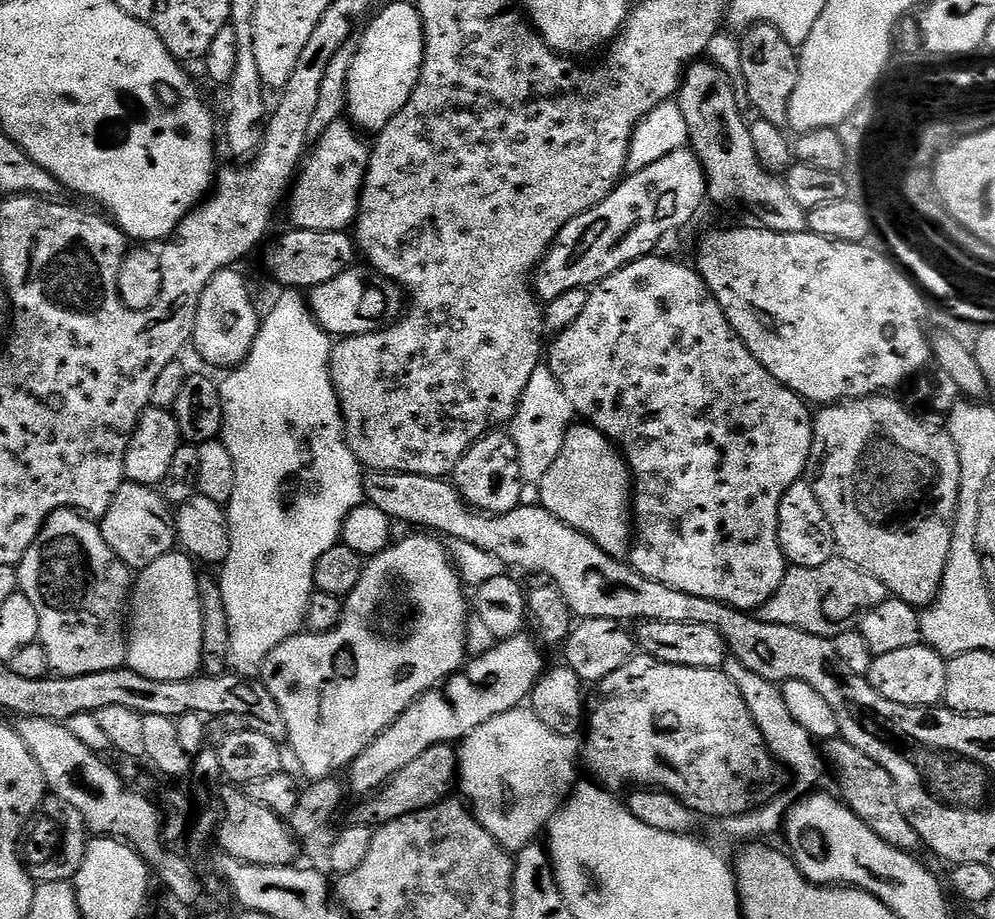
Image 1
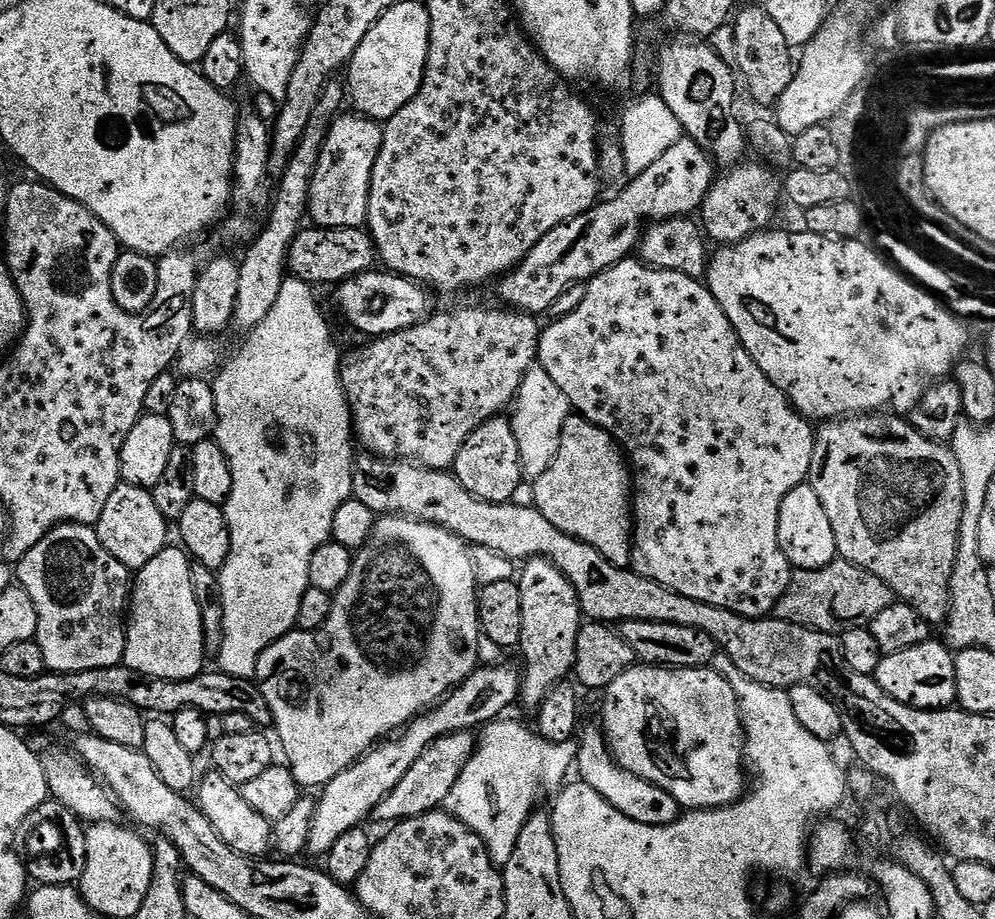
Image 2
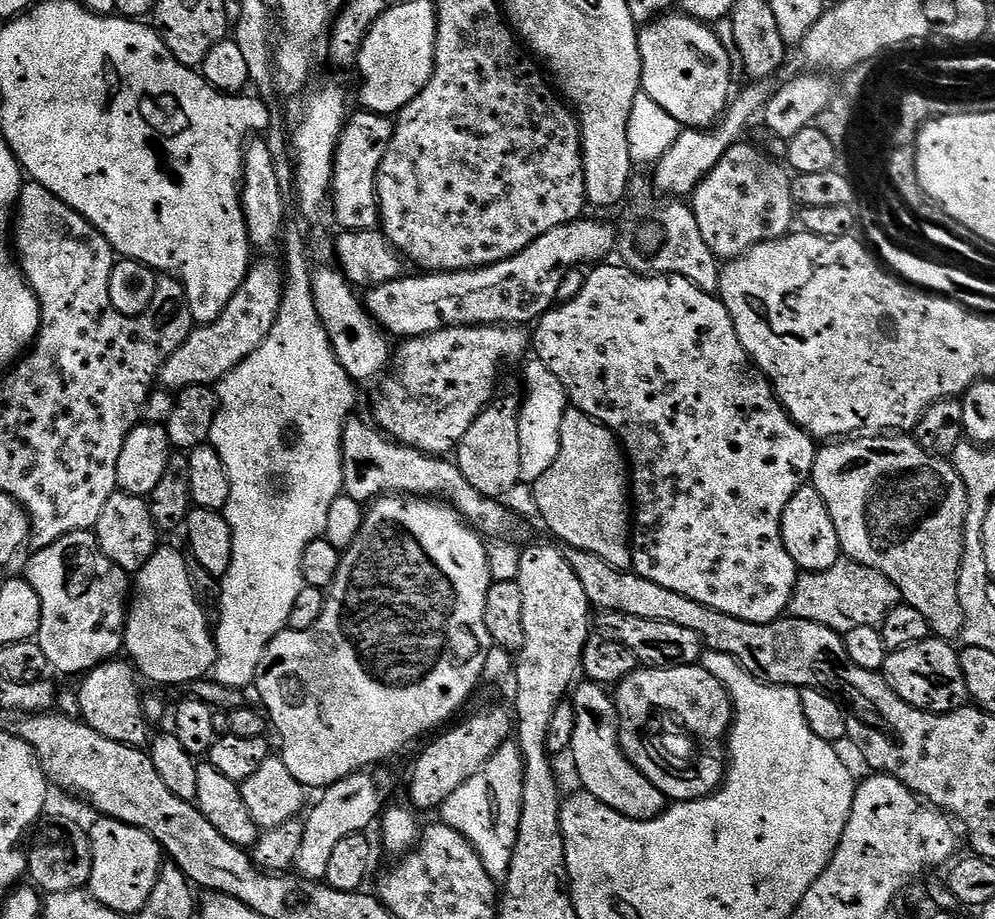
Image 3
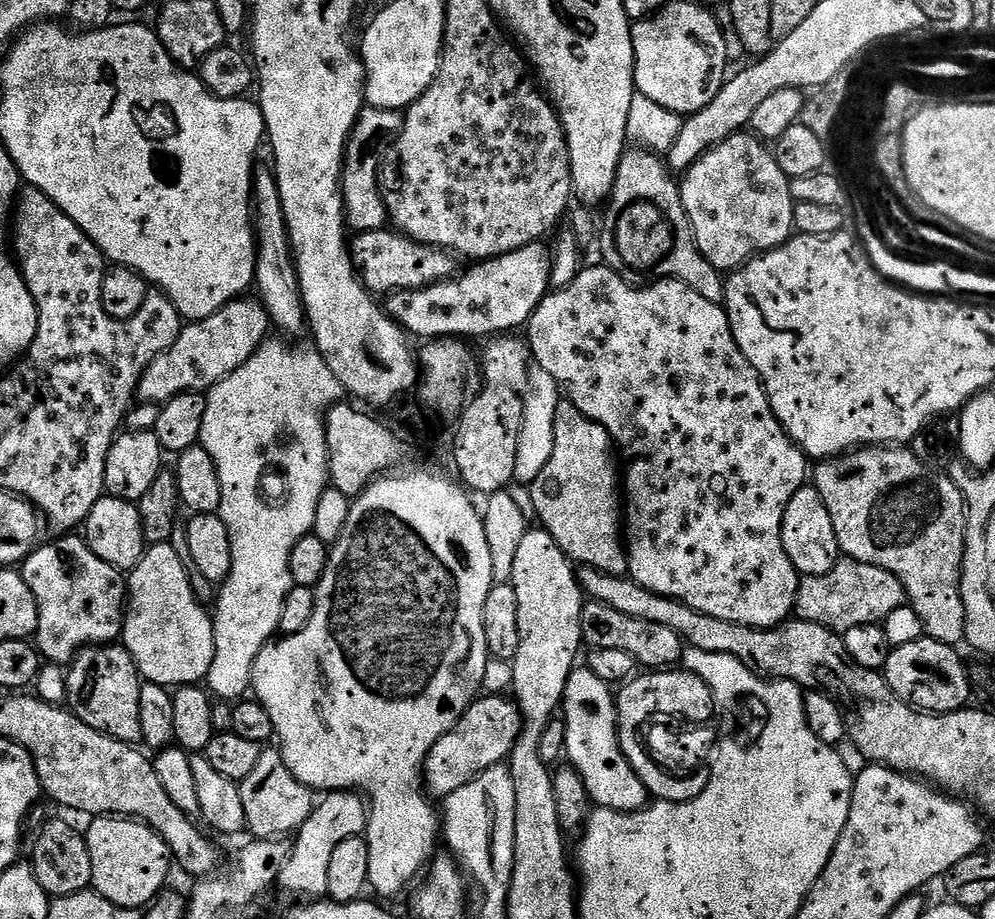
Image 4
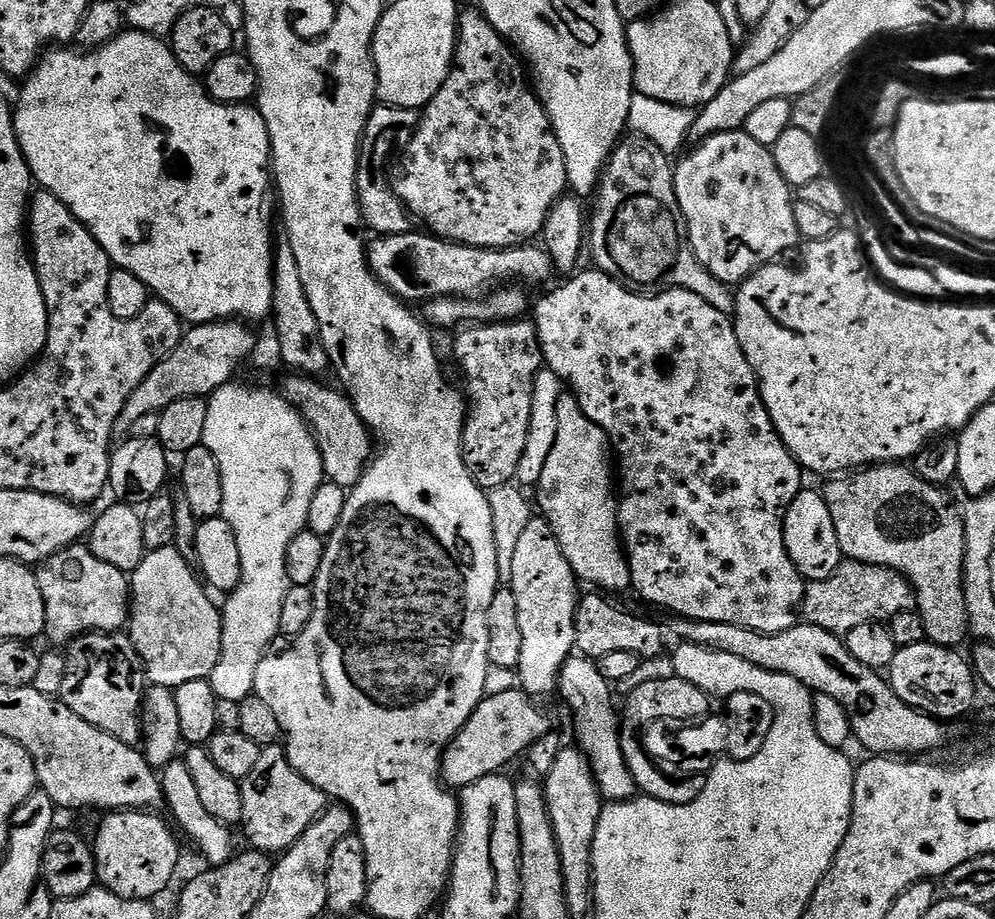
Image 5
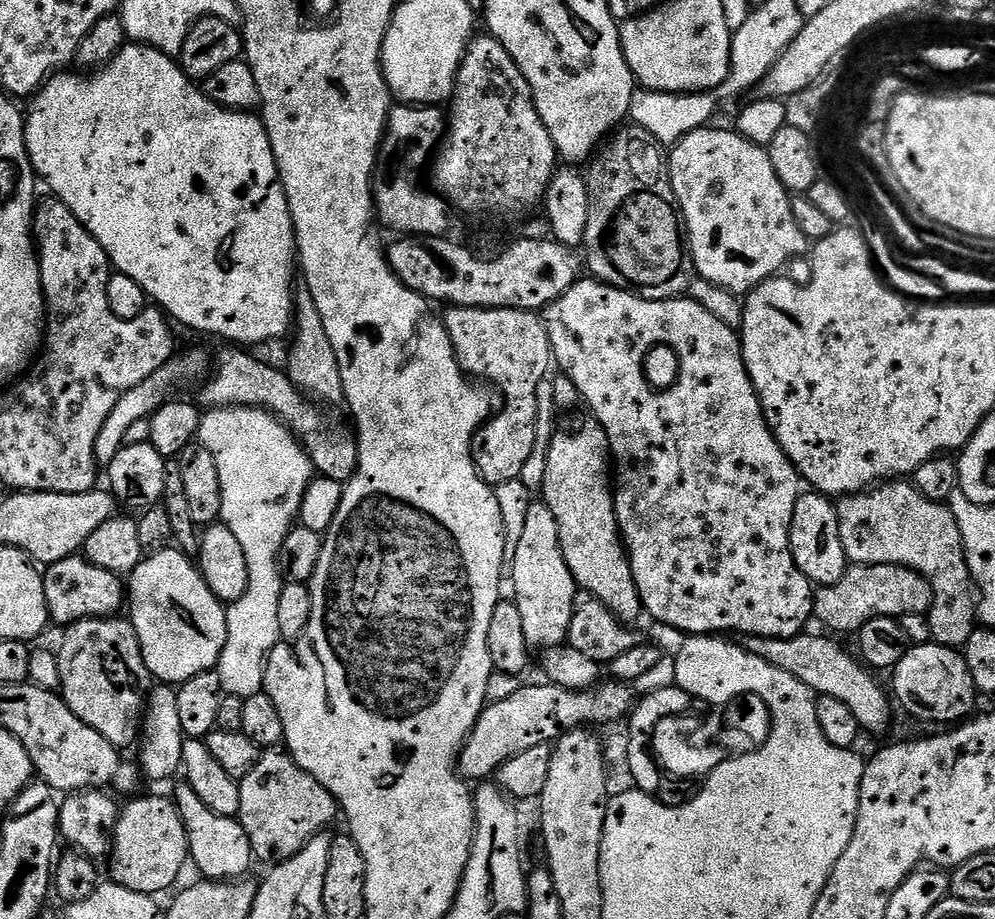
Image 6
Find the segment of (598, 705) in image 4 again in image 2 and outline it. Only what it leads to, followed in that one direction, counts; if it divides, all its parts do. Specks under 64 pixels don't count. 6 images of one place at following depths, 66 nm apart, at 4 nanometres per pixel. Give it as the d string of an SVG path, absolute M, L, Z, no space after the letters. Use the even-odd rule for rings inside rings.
M599 727L586 728L578 736L574 765L575 771L577 773L580 771L579 779L583 783L594 786L594 790L598 790L598 794L602 794L610 802L610 806L614 806L614 810L626 814L626 818L634 822L642 822L646 826L666 826L680 819L682 815L680 804L669 792L663 792L658 786L621 768L608 751L608 741L604 739L603 731Z

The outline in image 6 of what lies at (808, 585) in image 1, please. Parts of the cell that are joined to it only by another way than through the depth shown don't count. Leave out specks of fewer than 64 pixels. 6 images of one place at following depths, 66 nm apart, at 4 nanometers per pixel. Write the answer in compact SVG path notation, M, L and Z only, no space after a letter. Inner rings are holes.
M852 564L842 574L842 578L838 578L838 582L823 585L814 596L815 619L817 621L820 619L829 628L829 630L827 629L829 633L852 632L852 634L856 634L859 633L862 626L866 626L866 622L870 622L874 618L883 616L899 618L906 614L927 614L931 608L932 587L930 582L926 578L922 578L922 574L897 564Z

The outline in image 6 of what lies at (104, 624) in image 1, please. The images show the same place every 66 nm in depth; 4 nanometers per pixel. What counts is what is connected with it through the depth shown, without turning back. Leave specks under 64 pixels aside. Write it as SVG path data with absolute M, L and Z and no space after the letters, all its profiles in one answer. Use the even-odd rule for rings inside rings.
M77 554L62 562L54 562L43 569L44 589L48 603L48 615L61 626L75 624L77 620L112 618L126 604L126 584L110 570L102 570Z

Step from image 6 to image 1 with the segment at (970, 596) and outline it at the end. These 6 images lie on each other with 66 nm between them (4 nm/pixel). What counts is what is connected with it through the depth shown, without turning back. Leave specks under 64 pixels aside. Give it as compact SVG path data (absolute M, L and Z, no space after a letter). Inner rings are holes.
M895 395L861 396L853 400L842 400L831 406L821 407L817 411L820 413L815 413L812 421L812 445L808 455L806 479L814 490L814 498L818 498L818 503L822 505L822 514L826 514L826 522L830 522L832 537L836 539L836 552L854 566L874 574L874 578L878 578L878 582L882 582L882 586L886 586L895 599L904 600L913 606L927 606L935 600L936 595L940 592L942 574L946 570L946 562L950 558L952 527L956 517L958 490L960 489L958 450L947 430L940 429L939 432L938 429L931 428L928 425L931 423L925 422L915 411L909 410L907 407L904 409L892 396Z

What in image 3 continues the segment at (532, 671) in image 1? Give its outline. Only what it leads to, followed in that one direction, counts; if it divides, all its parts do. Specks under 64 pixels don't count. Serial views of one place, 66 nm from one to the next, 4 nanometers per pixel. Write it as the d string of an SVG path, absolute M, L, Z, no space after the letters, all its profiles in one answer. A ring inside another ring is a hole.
M384 770L355 772L334 782L319 793L320 801L313 808L311 805L307 809L308 820L303 821L302 847L298 849L298 858L294 865L295 871L305 880L323 881L326 866L330 866L330 857L338 847L338 842L342 842L342 838L350 838L350 834L367 833L368 827L375 820L377 823L378 817L386 808L384 799L392 788L391 774L380 771Z

